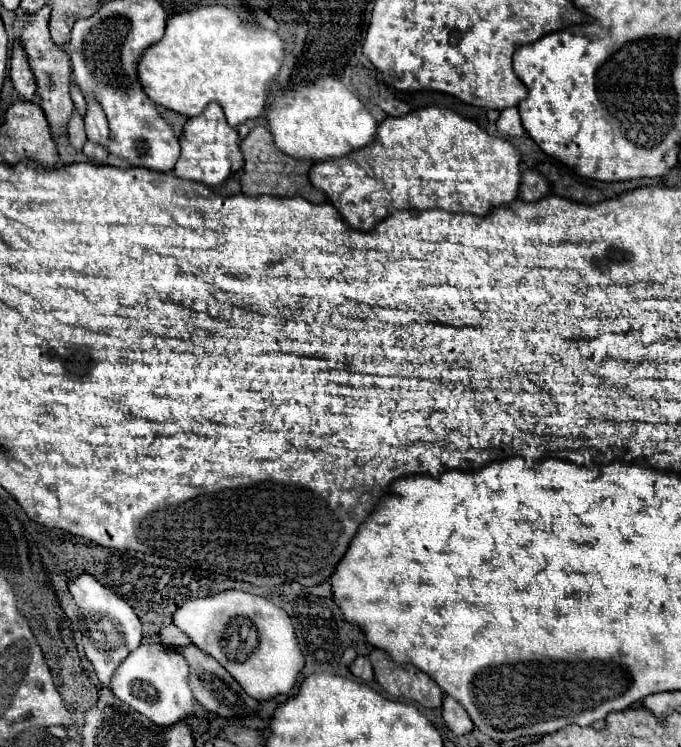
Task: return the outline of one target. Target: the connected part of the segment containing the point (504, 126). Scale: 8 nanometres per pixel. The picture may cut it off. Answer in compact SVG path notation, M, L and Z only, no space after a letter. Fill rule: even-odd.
M507 108L501 112L499 120L497 120L497 130L509 138L519 138L525 134L525 128L521 124L521 118L519 118L519 112L517 108Z

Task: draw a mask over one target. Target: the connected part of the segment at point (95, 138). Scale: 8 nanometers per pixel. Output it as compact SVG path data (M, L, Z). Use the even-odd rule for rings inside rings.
M87 98L87 112L85 112L85 132L91 142L99 142L107 146L109 140L109 126L103 108L99 106L97 100Z

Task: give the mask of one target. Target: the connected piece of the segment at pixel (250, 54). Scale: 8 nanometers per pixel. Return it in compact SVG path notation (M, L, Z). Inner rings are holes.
M203 6L173 14L165 36L141 54L137 70L145 94L157 106L183 116L199 116L209 102L219 102L229 126L261 116L267 86L281 68L283 40L257 24L243 22L225 6Z

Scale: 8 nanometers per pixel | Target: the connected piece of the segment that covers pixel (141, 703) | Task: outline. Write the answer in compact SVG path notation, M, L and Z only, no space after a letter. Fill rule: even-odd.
M141 644L115 670L109 688L131 710L141 712L157 726L171 726L193 712L193 692L187 684L187 662L175 650L161 644Z

